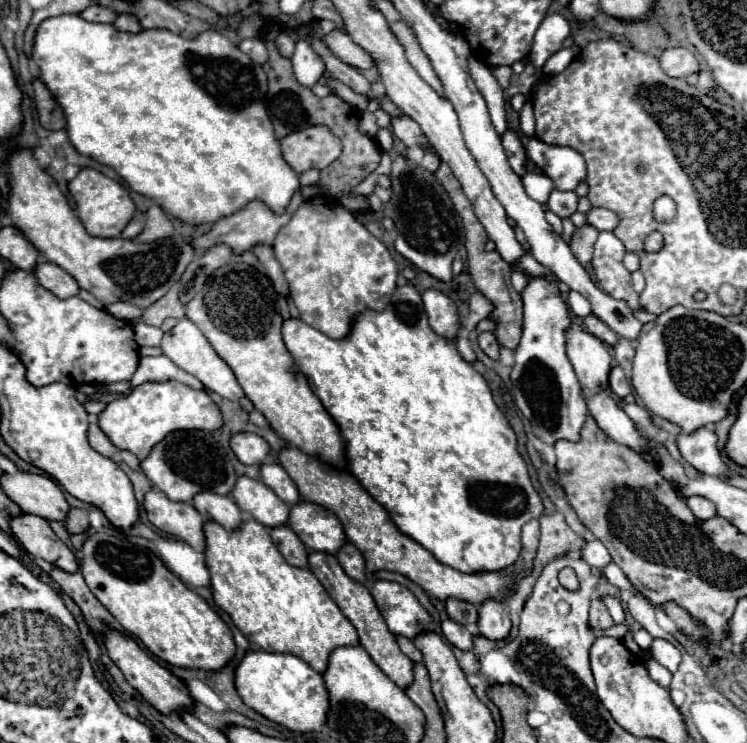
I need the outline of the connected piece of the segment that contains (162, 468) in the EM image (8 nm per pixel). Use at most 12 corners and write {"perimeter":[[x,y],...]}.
{"perimeter":[[178,431],[142,461],[172,501],[230,495],[236,469],[214,435]]}

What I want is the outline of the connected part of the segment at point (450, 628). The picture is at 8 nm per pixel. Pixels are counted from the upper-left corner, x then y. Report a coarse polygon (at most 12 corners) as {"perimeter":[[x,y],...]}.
{"perimeter":[[444,621],[446,639],[462,649],[472,649],[472,633],[456,621]]}

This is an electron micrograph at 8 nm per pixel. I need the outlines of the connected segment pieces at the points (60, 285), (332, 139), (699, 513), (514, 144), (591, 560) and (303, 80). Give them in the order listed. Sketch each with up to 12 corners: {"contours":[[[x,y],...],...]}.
{"contours":[[[38,263],[34,275],[60,299],[78,295],[72,275],[54,263]],[[326,125],[290,133],[280,143],[296,173],[324,169],[342,153]],[[690,497],[688,507],[702,521],[716,515],[716,505],[704,497]],[[514,129],[502,135],[502,147],[512,169],[522,177],[528,171],[526,151]],[[588,541],[582,559],[596,569],[612,561],[604,543]],[[298,41],[292,55],[300,85],[314,87],[324,61],[310,41]]]}

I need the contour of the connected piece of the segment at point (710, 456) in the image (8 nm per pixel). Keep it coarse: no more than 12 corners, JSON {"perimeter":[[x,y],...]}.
{"perimeter":[[708,427],[680,433],[682,457],[706,475],[730,475]]}

